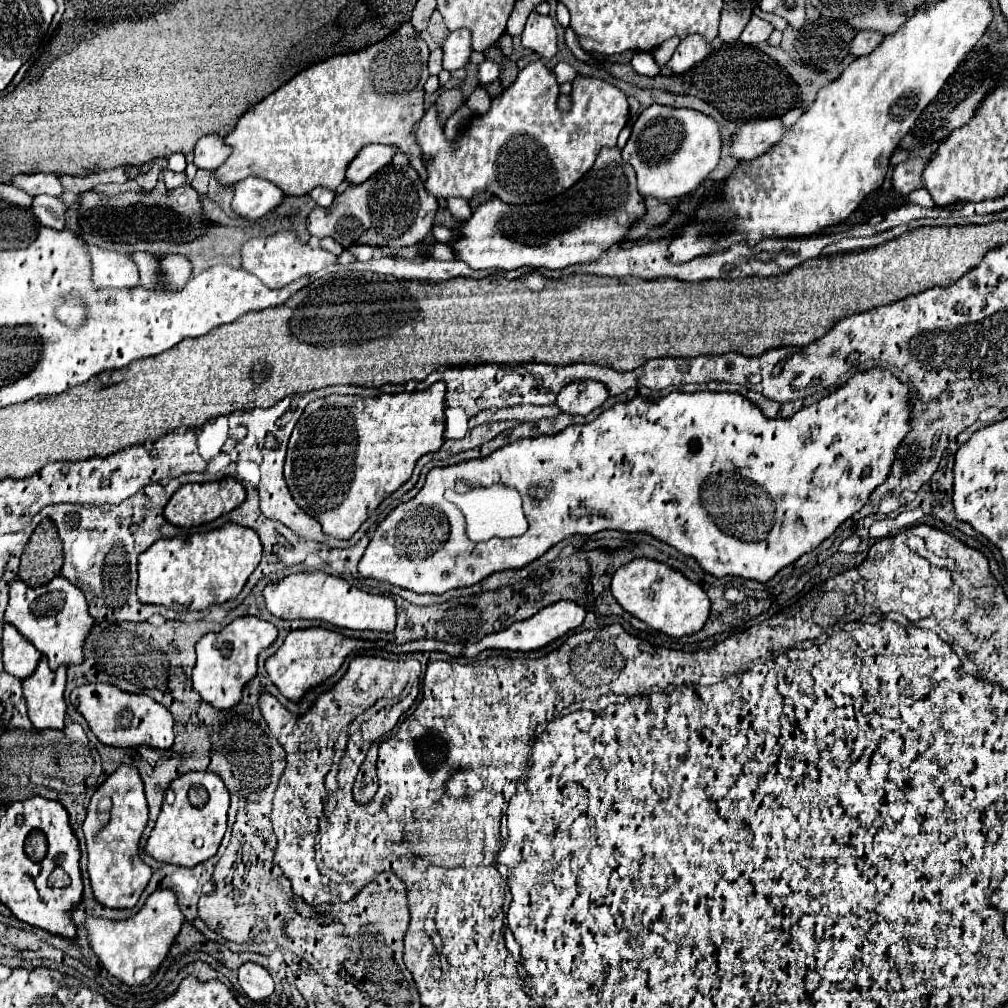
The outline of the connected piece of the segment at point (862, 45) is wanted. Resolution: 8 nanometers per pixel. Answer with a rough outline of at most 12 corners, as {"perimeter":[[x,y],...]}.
{"perimeter":[[859,31],[849,51],[869,55],[885,39],[879,31]]}

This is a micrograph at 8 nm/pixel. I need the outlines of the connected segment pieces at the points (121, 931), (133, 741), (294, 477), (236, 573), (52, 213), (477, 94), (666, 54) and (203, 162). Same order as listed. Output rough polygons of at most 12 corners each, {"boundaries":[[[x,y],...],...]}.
{"boundaries":[[[159,889],[125,921],[87,919],[101,965],[125,985],[157,971],[183,913]],[[81,685],[73,707],[111,747],[171,749],[173,715],[147,695]],[[445,383],[329,395],[285,479],[351,539],[445,433]],[[235,523],[159,539],[137,597],[203,611],[241,593],[261,561]],[[51,195],[33,201],[39,223],[65,229],[69,207]],[[478,88],[466,99],[474,114],[489,110],[489,94]],[[679,37],[661,43],[653,57],[661,67],[673,57]],[[207,135],[195,145],[193,165],[215,171],[231,149]]]}

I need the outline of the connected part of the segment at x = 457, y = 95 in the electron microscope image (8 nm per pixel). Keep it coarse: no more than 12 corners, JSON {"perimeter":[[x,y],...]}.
{"perimeter":[[461,89],[437,97],[439,117],[447,119],[463,105]]}

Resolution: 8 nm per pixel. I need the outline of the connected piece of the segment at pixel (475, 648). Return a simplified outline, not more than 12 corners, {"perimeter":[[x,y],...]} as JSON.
{"perimeter":[[557,601],[527,621],[468,643],[488,649],[535,651],[583,623],[585,609]]}

